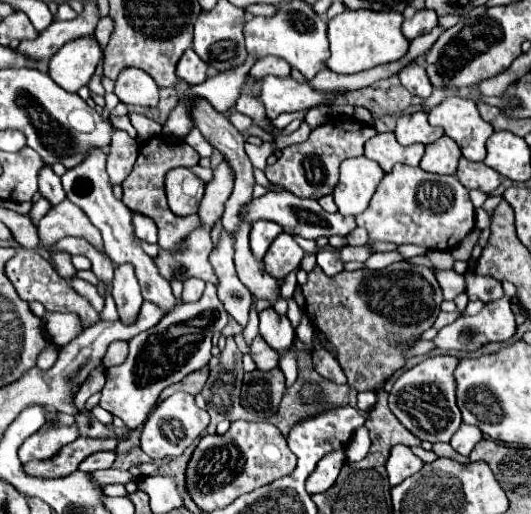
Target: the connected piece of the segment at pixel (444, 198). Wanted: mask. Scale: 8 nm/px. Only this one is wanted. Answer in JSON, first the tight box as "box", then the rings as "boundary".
{"box":[294,165,474,261],"boundary":[[[394,165],[390,173],[384,175],[380,187],[376,189],[370,207],[356,217],[358,227],[368,231],[368,243],[353,247],[346,245],[342,249],[327,244],[318,249],[316,240],[306,240],[298,235],[294,238],[305,253],[334,251],[342,261],[366,261],[372,255],[372,243],[412,243],[432,251],[450,251],[454,249],[472,229],[474,229],[474,205],[468,197],[468,189],[454,175],[434,175],[420,167]]]}

